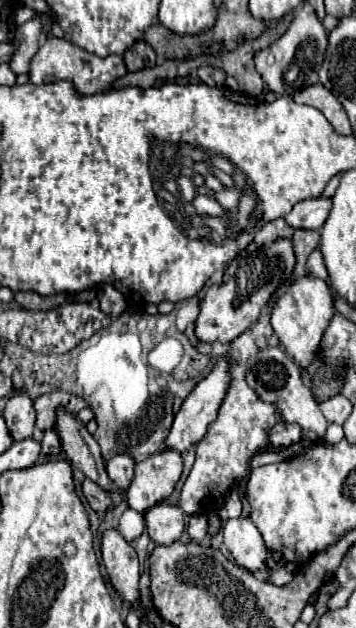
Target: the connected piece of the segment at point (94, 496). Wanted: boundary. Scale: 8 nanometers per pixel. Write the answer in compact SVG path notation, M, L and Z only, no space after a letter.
M84 480L82 482L82 494L88 500L90 508L96 510L96 512L110 510L120 500L120 494L108 494L108 492L104 492L100 486L96 486L90 480Z

